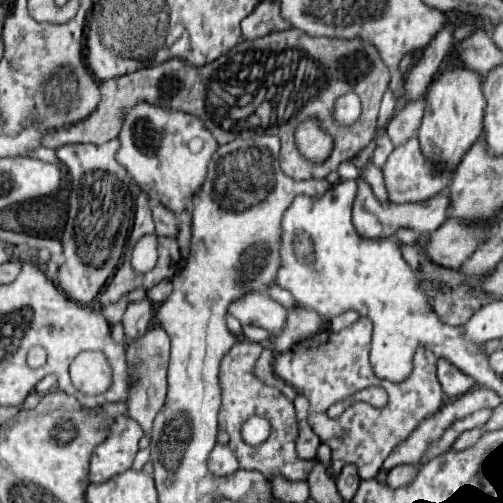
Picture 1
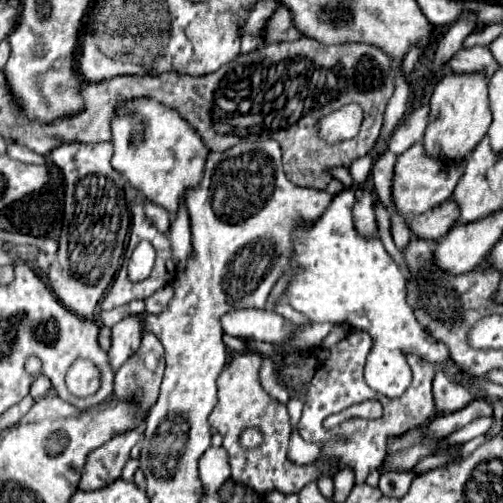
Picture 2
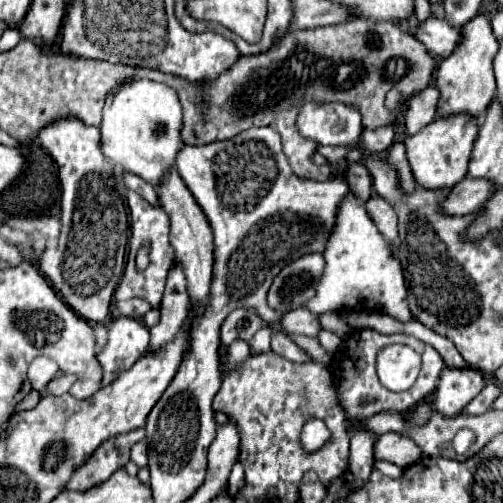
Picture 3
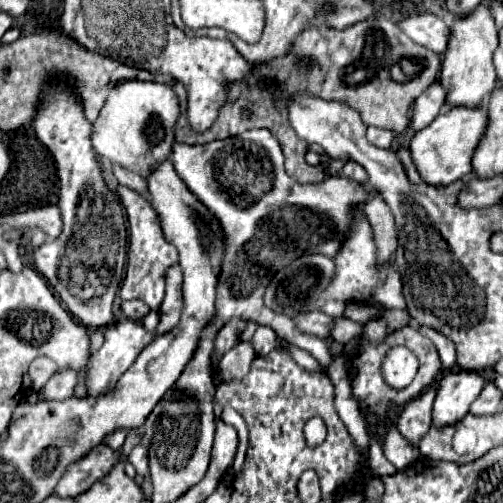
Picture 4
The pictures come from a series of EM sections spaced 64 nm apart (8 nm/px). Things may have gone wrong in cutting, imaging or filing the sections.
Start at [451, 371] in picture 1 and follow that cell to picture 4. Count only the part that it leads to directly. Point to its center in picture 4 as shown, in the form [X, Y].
[456, 391]

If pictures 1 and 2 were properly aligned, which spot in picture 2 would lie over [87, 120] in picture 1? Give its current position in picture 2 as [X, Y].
[86, 126]

